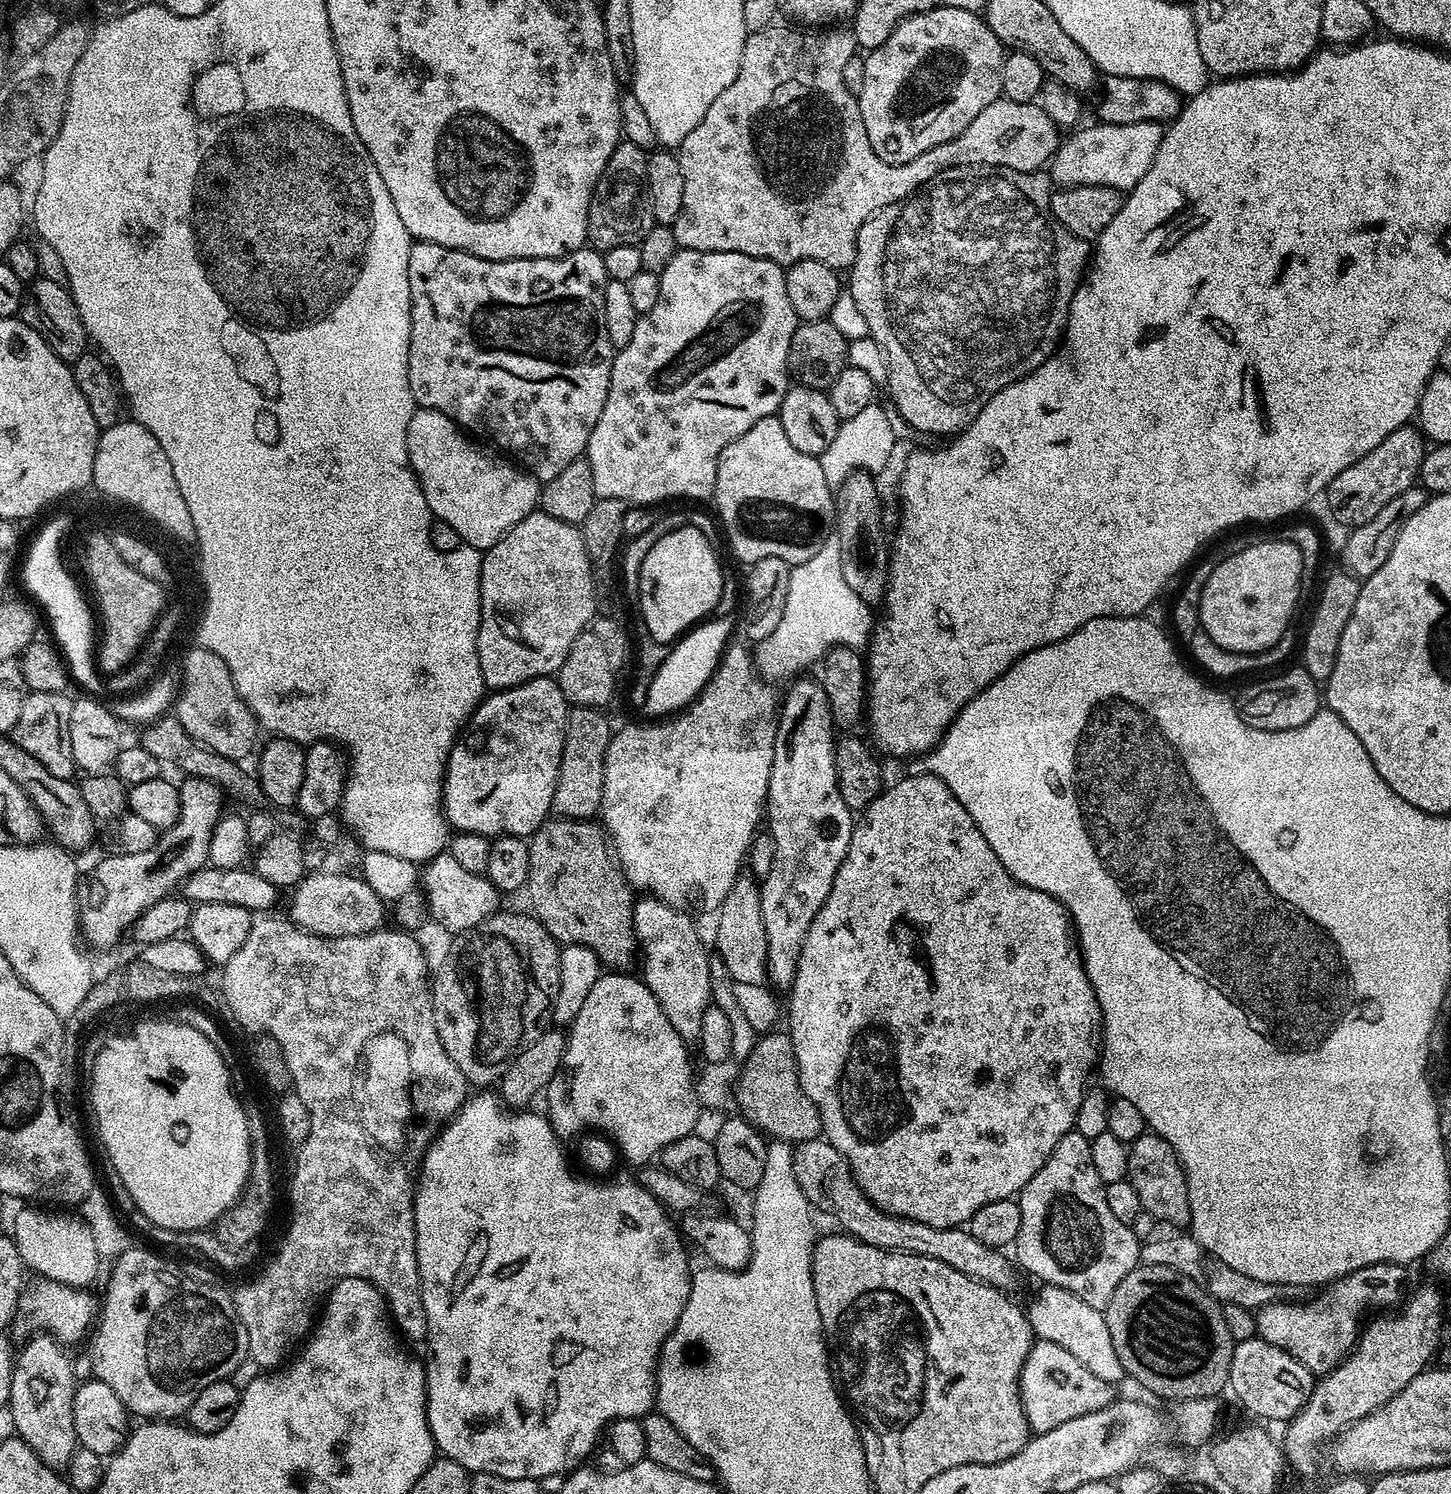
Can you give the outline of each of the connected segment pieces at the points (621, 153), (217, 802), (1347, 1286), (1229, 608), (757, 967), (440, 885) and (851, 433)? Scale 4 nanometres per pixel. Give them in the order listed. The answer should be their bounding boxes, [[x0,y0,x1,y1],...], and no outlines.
[[587,142,656,253],[76,776,225,948],[1256,1264,1406,1374],[1200,540,1305,654],[715,874,767,985],[422,854,501,934],[818,402,898,490]]

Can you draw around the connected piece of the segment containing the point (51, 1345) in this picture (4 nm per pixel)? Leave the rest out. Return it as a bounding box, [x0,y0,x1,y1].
[6,1334,78,1470]

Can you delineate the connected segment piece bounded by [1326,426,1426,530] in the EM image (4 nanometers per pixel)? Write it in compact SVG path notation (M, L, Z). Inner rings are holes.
M1405 426L1394 430L1370 454L1358 458L1342 474L1338 474L1328 484L1326 497L1328 496L1328 508L1332 516L1340 524L1345 524L1345 529L1351 530L1370 522L1370 518L1376 517L1386 502L1398 498L1402 490L1413 487L1420 475L1420 467L1424 461L1426 441L1415 427Z

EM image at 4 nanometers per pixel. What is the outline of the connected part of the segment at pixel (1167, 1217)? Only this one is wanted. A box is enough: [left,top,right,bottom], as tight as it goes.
[1128,1130,1190,1225]

